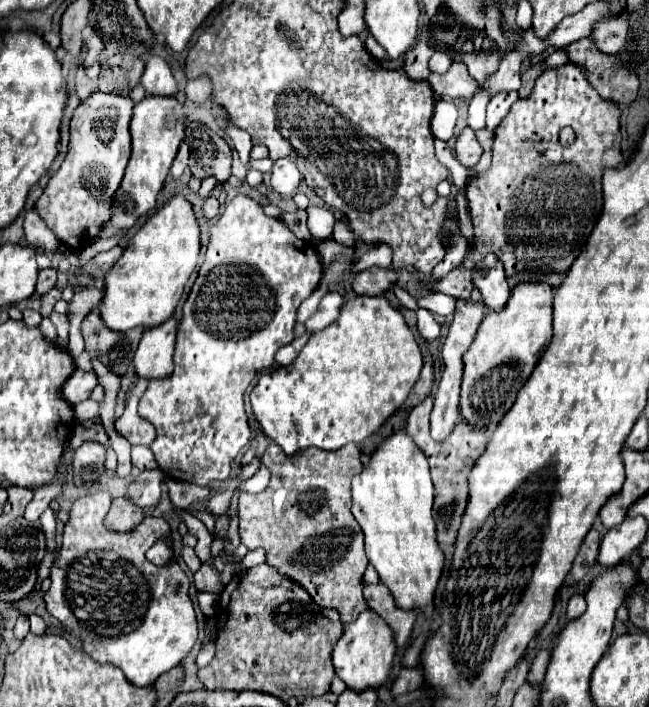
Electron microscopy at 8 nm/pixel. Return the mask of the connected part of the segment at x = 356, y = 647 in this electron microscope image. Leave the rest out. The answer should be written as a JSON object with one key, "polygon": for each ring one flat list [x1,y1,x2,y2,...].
{"polygon":[[366,609,358,619,344,627,344,635,332,649,332,661,336,675,348,685,352,691,364,691,364,689,378,689,388,681,392,663,396,655,396,643,394,633,390,625,374,611]]}

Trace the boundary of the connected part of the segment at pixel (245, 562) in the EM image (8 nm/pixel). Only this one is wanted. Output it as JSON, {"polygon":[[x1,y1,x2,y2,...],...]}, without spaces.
{"polygon":[[254,549,254,551,248,551,246,557,242,559,242,567,244,569,250,569,254,565,262,565,266,561,266,551,260,551,260,549]]}

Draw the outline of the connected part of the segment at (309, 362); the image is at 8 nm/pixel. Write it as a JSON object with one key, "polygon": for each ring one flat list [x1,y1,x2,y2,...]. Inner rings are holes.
{"polygon":[[354,297,342,305,340,317,330,327,314,333,300,355,288,367,276,367,260,377,250,393,252,413,262,431,272,437,286,455,308,447,334,451,346,443,362,443,408,399,422,371,422,353,404,315,386,297]]}

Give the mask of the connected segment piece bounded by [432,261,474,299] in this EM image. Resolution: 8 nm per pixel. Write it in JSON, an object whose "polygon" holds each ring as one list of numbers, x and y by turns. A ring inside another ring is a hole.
{"polygon":[[466,261,456,267,450,275,446,275,444,279,436,281,434,283,434,291,440,291,440,293,446,293,446,295,452,295,456,299,470,299,470,293,472,293,472,277,470,277,470,267,466,267]]}

